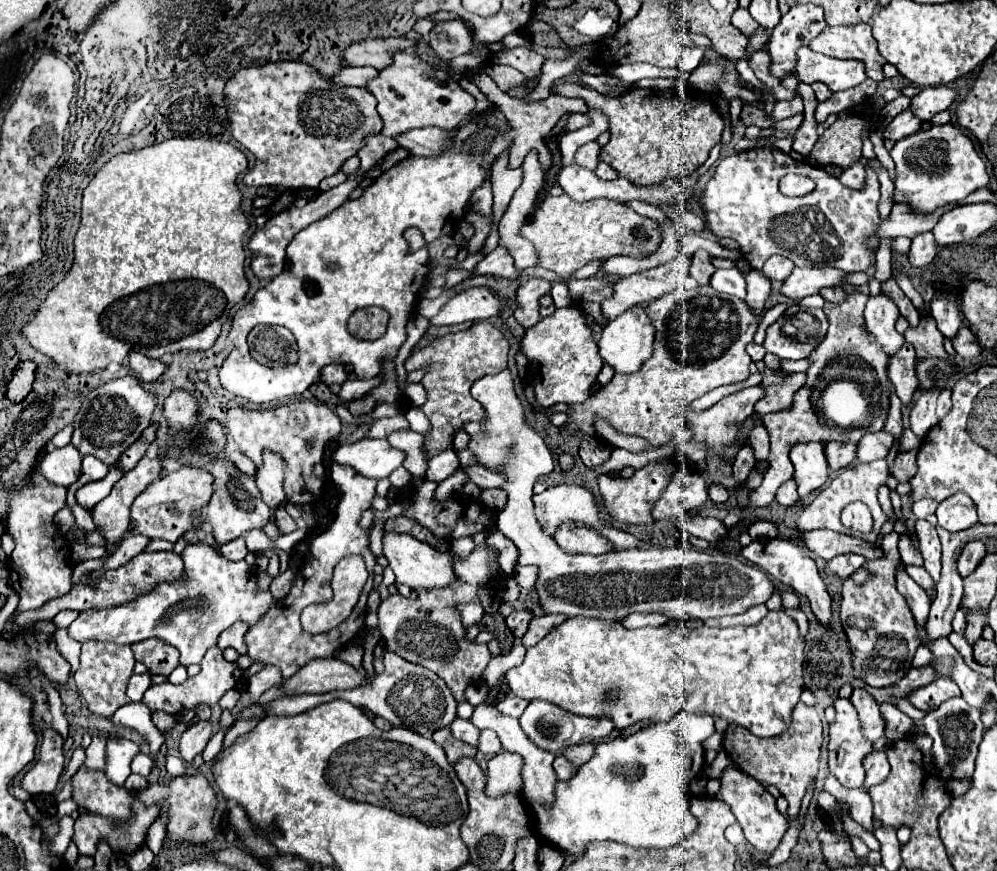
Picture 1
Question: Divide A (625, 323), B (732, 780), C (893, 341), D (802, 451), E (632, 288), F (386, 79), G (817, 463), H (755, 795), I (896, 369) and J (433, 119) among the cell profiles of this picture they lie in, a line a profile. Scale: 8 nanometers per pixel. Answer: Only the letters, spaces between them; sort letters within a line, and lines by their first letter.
A
B H
C
D G
E
F J
I

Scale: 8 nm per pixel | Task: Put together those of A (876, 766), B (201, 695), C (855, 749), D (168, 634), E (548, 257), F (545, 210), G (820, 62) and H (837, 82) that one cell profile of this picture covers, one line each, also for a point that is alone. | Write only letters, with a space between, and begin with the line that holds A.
A
B
C
D
E F
G H

